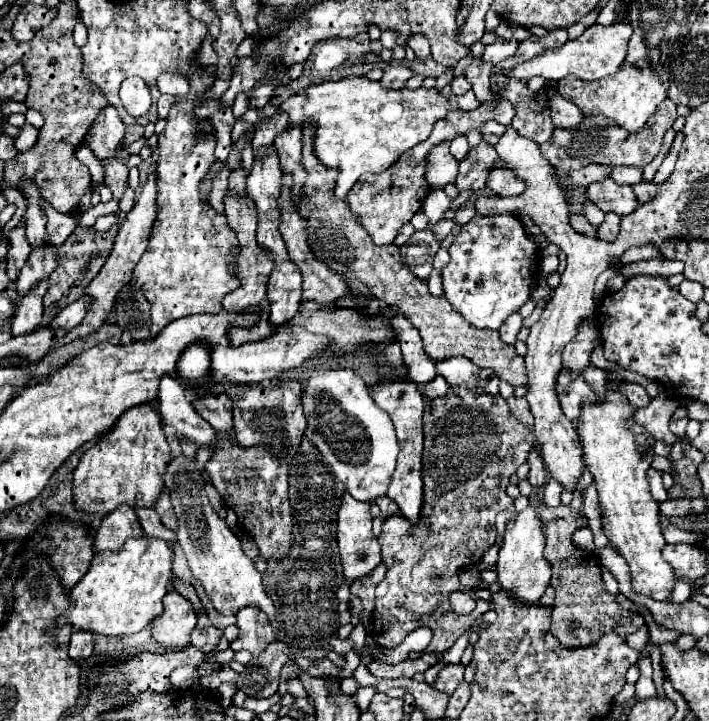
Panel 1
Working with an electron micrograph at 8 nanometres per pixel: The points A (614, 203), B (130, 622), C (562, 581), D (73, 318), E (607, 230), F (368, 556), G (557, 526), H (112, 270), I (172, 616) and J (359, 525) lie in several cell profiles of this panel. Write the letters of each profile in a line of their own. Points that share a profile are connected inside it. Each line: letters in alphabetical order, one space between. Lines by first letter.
A
B
C G
D
E
F J
H
I

